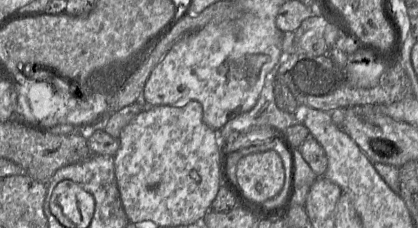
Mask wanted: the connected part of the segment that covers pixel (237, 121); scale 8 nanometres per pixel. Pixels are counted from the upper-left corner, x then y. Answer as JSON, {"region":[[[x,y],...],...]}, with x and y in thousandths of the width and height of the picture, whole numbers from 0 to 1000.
{"region":[[[658,298],[641,320],[632,377],[610,465],[593,491],[555,513],[526,575],[519,575],[526,614],[526,658],[533,697],[533,785],[541,820],[545,662],[543,605],[569,596],[574,583],[603,557],[646,557],[660,579],[679,588],[679,575],[706,548],[708,513],[699,496],[672,482],[658,452],[653,377],[658,364]]]}

